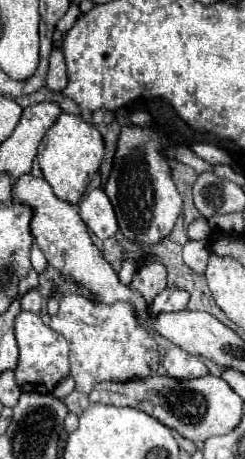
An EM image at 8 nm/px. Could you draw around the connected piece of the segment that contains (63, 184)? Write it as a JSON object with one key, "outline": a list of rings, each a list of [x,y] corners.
{"outline":[[[61,114],[57,118],[57,122],[43,136],[37,152],[43,178],[51,184],[55,196],[69,204],[79,202],[91,178],[97,174],[101,166],[101,158],[103,158],[103,138],[99,130],[73,114]]]}

